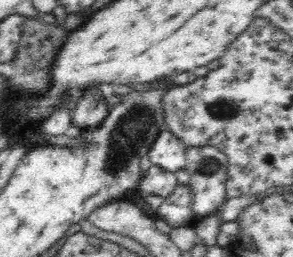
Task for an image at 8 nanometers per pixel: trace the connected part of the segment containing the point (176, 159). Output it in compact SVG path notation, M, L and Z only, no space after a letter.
M168 129L163 130L155 138L155 143L152 143L147 160L151 165L179 174L187 167L187 148L176 135Z

